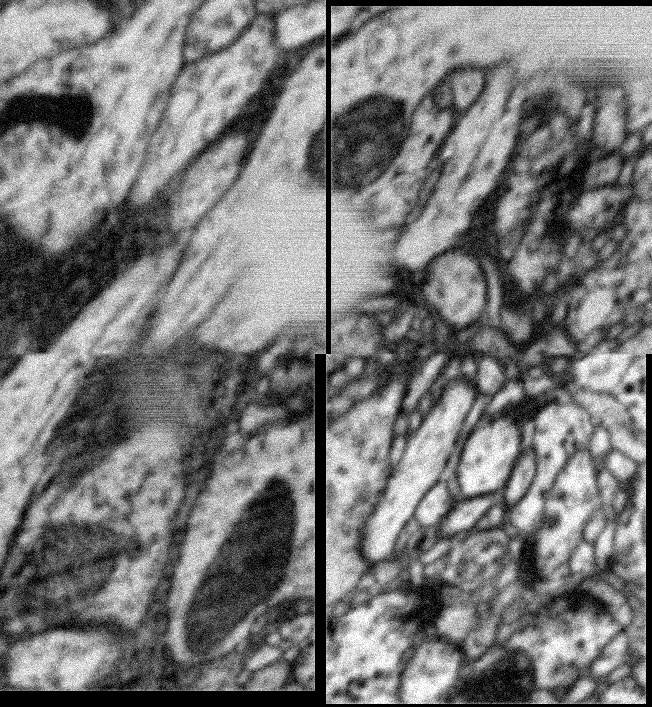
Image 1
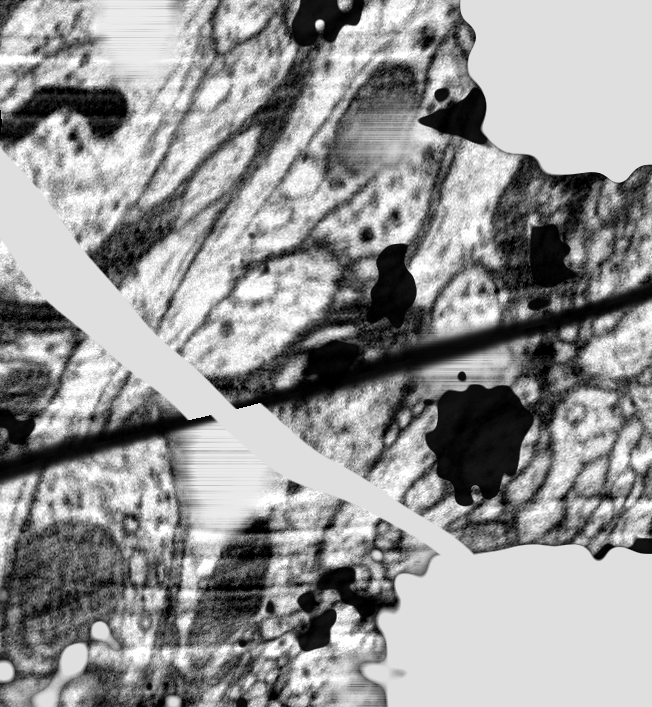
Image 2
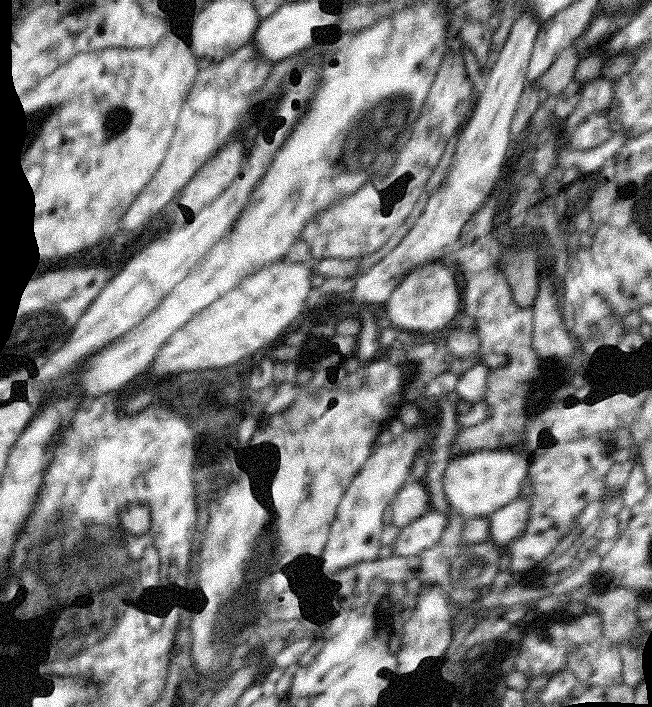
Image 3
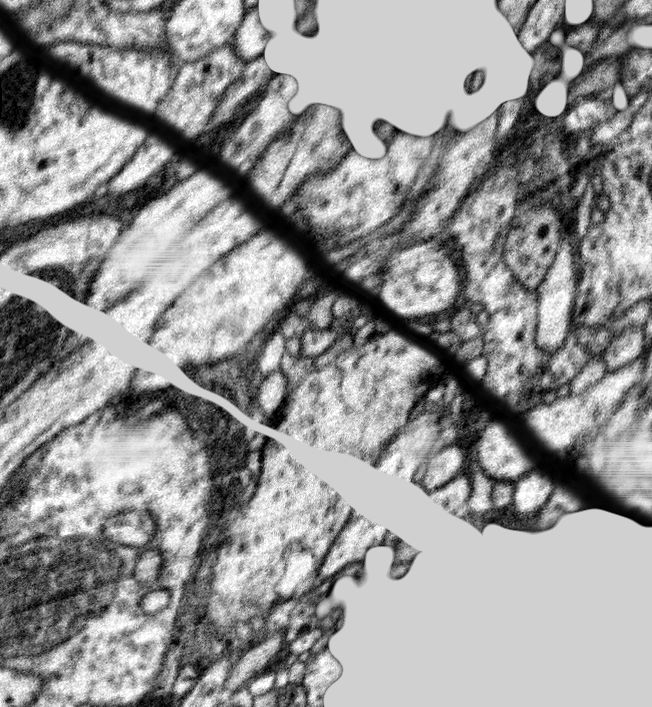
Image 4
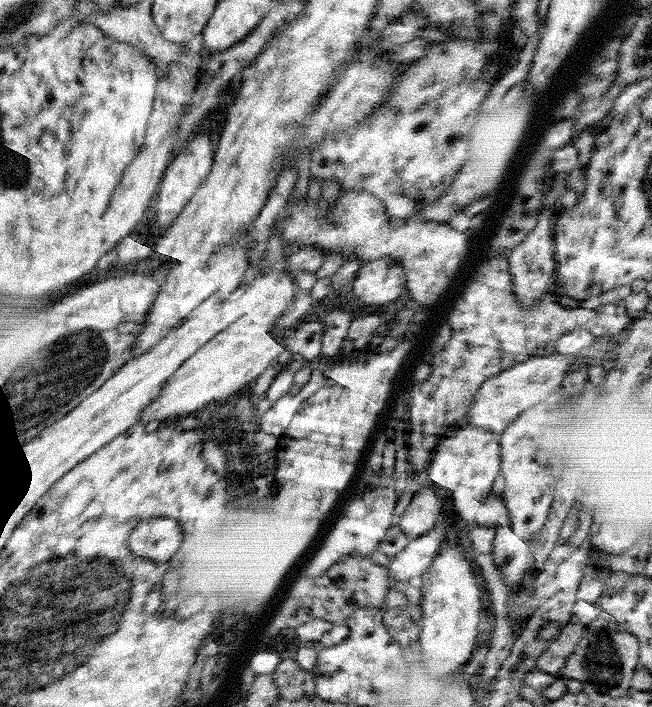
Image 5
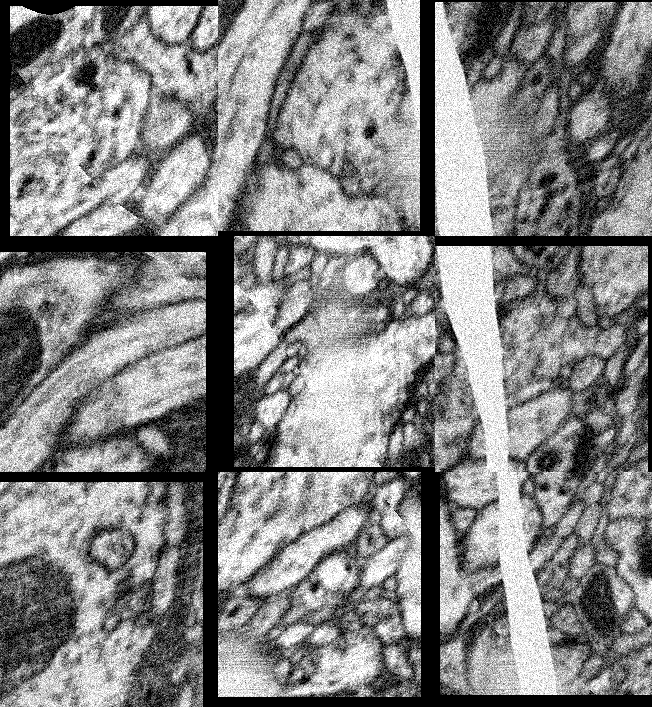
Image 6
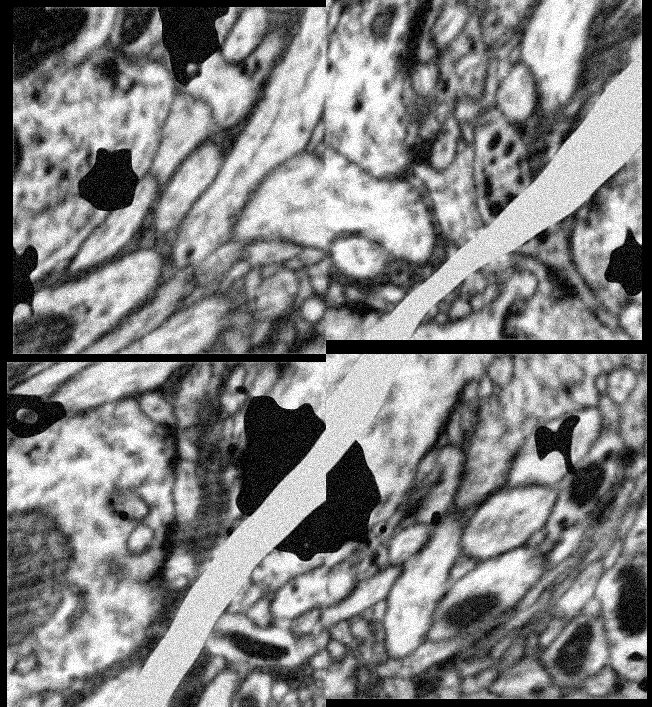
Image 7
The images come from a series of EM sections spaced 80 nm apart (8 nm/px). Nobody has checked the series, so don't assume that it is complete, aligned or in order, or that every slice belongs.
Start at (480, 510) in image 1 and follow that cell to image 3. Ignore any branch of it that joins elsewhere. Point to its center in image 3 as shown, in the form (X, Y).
(423, 533)

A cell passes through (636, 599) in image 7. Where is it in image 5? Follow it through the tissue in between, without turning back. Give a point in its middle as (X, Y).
(642, 616)

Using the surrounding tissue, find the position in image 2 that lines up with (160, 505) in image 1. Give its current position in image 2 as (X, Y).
(156, 525)

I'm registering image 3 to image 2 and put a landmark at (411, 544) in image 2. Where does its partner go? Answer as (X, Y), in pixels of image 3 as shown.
(418, 541)

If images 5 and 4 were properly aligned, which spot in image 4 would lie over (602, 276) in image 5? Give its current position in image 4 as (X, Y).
(626, 282)

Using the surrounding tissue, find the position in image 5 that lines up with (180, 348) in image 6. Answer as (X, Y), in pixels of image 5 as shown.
(212, 341)

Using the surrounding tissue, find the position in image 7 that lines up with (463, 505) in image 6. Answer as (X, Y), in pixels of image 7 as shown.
(471, 553)

